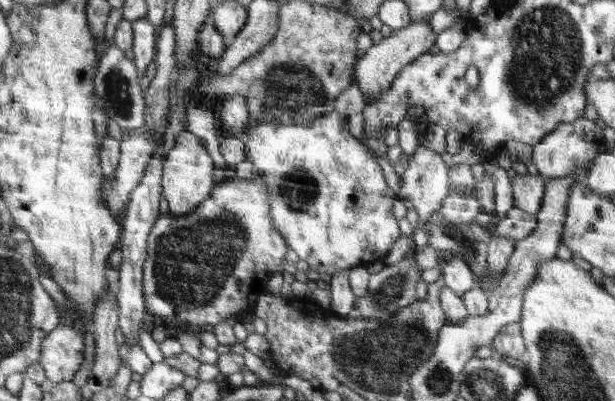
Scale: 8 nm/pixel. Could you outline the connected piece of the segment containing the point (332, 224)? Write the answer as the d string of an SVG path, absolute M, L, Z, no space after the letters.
M334 109L315 118L309 125L285 124L266 116L255 128L249 127L243 139L246 159L253 164L255 176L261 176L268 185L274 227L310 270L332 278L339 271L369 267L372 262L383 261L401 238L400 225L391 213L395 193L389 191L383 171L373 157L375 153L351 137L345 114Z

